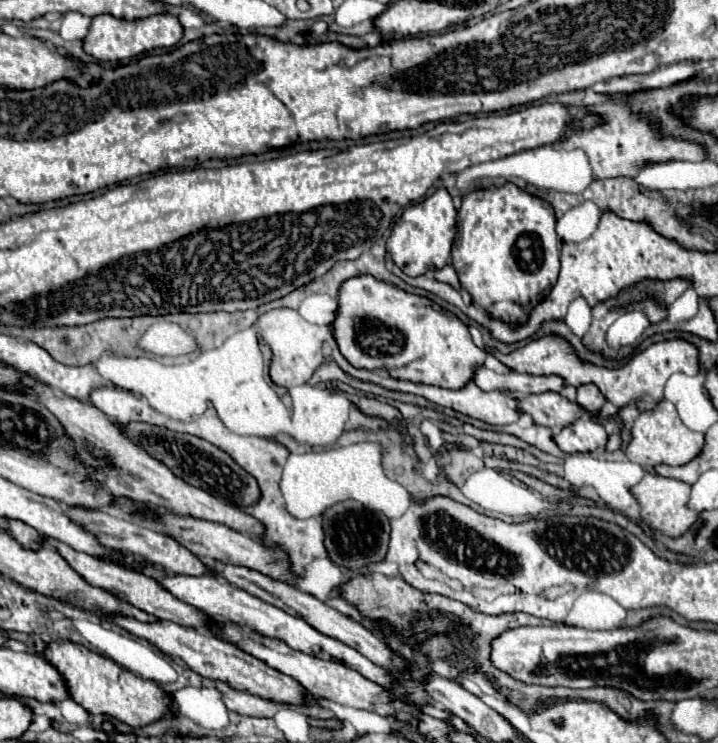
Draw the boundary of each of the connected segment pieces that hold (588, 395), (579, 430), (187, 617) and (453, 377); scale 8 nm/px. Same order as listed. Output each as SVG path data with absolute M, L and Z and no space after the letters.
M584 384L584 386L578 388L578 398L576 398L576 402L578 402L584 410L588 410L588 412L592 412L592 414L598 414L598 412L602 410L606 398L600 394L600 390L598 390L596 386Z
M578 418L570 426L564 426L560 432L552 436L552 440L560 446L560 450L572 452L592 452L604 450L608 434L598 420L592 418Z
M46 540L46 544L50 548L54 548L62 558L66 558L66 562L90 584L90 586L96 586L96 588L102 588L110 594L114 594L116 598L160 618L160 620L172 620L172 622L178 622L180 626L190 626L190 628L202 628L206 626L206 614L190 604L184 604L180 602L178 598L174 598L168 590L164 590L156 580L144 576L142 572L136 572L136 570L126 570L124 566L118 566L118 564L112 564L112 562L106 562L106 560L100 560L100 558L94 558L94 556L88 556L88 554L82 554L70 546L66 546L64 542L58 542L58 540Z
M370 274L348 278L338 290L338 310L332 334L340 354L354 366L366 370L384 368L396 372L398 380L432 384L440 388L462 388L472 380L486 354L476 348L468 328L436 302L408 294Z

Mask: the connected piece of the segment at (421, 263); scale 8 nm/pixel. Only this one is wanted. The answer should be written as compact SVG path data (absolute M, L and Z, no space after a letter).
M438 188L432 196L420 204L408 206L392 225L392 234L386 242L386 250L394 264L408 276L422 276L428 270L440 270L450 260L452 242L456 236L456 210L452 196L446 188Z

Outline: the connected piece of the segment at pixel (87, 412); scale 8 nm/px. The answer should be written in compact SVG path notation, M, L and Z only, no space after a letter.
M36 380L30 382L30 390L26 390L26 394L22 394L22 396L30 396L30 398L42 402L60 420L62 428L66 430L66 434L70 434L70 438L74 442L76 462L82 462L82 466L86 466L86 470L94 470L94 474L98 474L98 478L102 478L102 482L106 482L106 488L110 490L110 494L150 502L156 508L168 508L182 516L194 516L194 518L226 524L232 530L250 534L252 538L262 536L264 526L256 518L240 512L236 506L216 500L212 494L204 492L202 488L186 484L168 466L162 466L162 462L158 462L156 458L150 458L150 454L146 454L146 450L142 450L140 446L134 446L134 442L130 442L120 432L120 428L92 404L84 404L84 402L64 396L64 394L56 396L56 392L50 386L36 382Z

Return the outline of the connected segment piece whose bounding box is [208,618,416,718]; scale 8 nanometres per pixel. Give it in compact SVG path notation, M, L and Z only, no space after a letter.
M208 618L208 626L212 628L214 636L238 646L240 650L244 650L244 652L252 654L254 658L266 662L270 668L294 678L298 684L302 684L310 694L314 694L318 698L328 698L332 702L338 702L338 704L344 704L344 706L376 712L376 714L386 716L386 718L392 718L392 716L396 716L400 712L408 714L408 716L416 714L416 710L412 706L404 706L400 702L390 702L388 692L380 684L370 682L368 678L362 678L362 674L358 674L356 670L350 670L348 666L342 666L340 662L326 662L322 658L314 658L310 654L292 650L290 646L286 646L286 642L282 642L278 638L270 638L270 636L258 634L254 630L246 630L246 628L238 626L238 624L234 624L234 622L212 622Z

